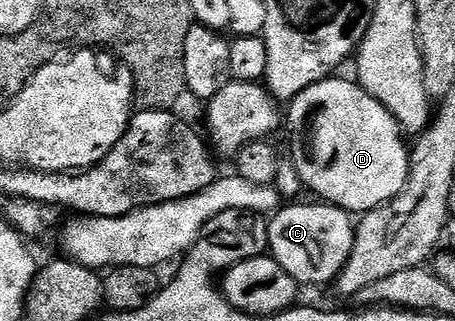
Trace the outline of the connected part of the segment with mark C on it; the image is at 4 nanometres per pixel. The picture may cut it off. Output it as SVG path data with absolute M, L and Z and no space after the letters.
M291 203L280 208L268 222L268 250L275 261L281 263L289 275L293 275L296 282L307 285L330 284L343 269L345 263L352 254L355 242L356 226L352 216L346 210L335 205L315 203L319 205L299 205L303 203Z

